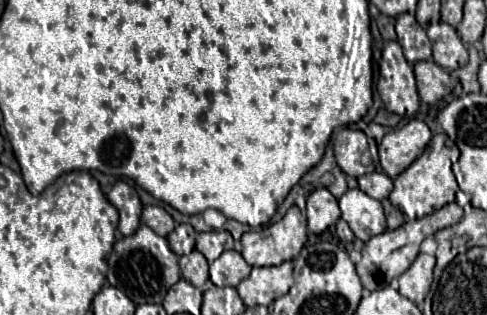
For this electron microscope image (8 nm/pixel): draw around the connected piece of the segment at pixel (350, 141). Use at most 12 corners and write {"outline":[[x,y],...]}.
{"outline":[[356,129],[336,133],[334,157],[346,175],[360,177],[366,150],[376,165],[378,144]]}

